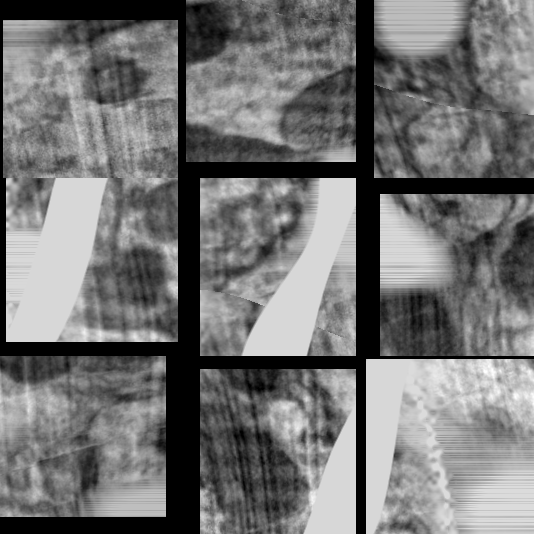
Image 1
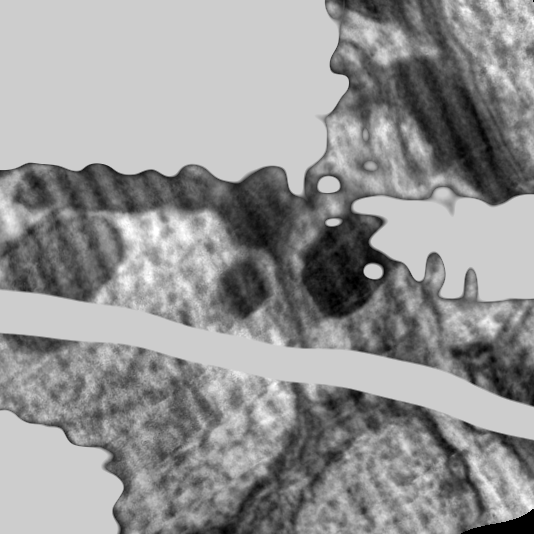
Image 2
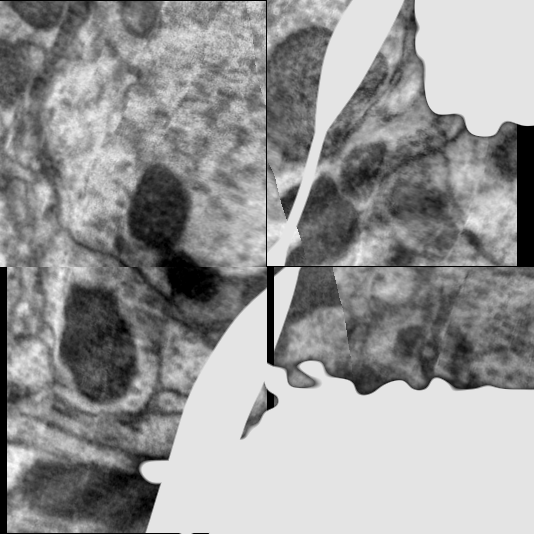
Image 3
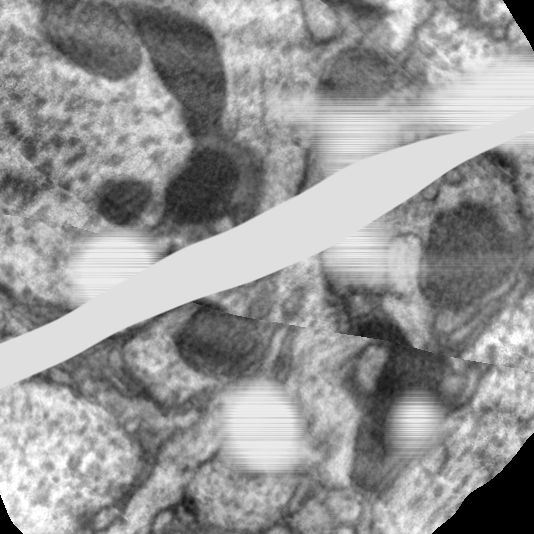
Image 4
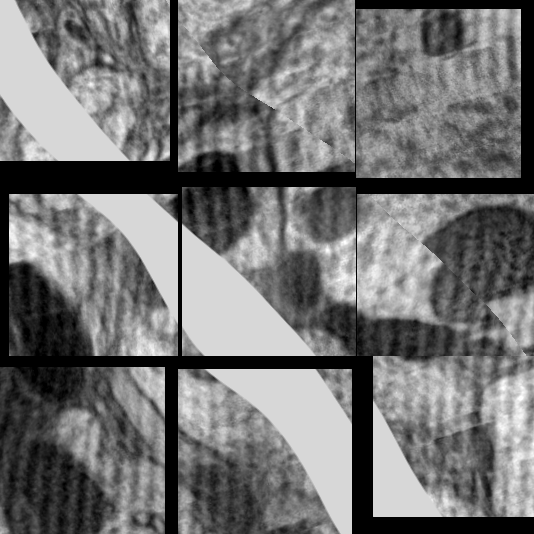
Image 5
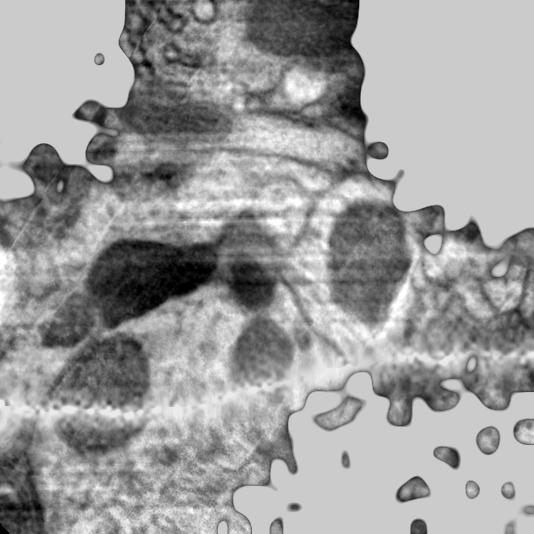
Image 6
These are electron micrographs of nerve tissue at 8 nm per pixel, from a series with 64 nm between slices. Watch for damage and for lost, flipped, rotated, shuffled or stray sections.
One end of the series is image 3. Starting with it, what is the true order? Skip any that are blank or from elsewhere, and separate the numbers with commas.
3, 6, 1, 5, 2, 4

